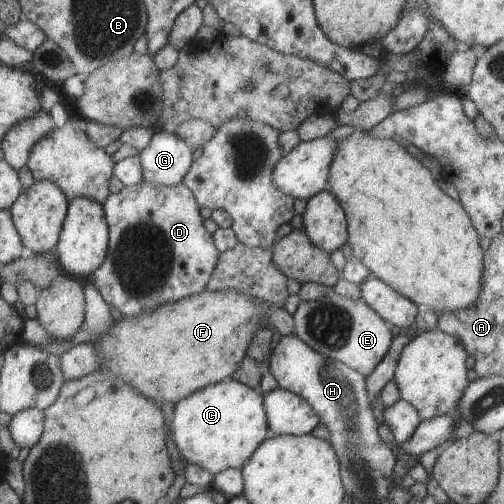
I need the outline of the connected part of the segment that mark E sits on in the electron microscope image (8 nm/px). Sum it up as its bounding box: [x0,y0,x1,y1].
[294,287,392,377]

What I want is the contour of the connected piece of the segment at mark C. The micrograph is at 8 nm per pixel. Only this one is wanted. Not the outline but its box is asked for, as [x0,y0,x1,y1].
[168,378,275,476]

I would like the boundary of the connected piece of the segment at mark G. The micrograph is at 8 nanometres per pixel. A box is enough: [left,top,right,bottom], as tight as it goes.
[139,128,193,186]

